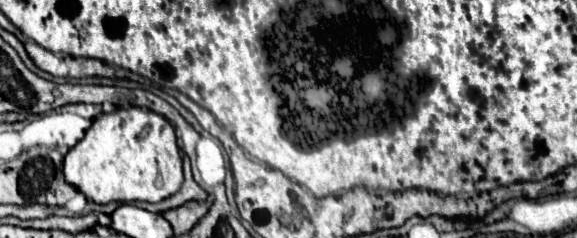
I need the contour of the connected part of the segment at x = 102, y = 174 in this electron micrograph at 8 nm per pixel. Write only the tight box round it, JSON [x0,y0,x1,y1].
[64,107,184,205]

